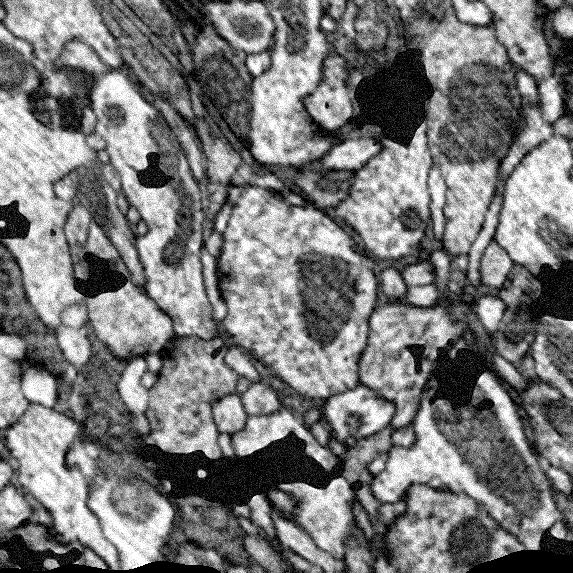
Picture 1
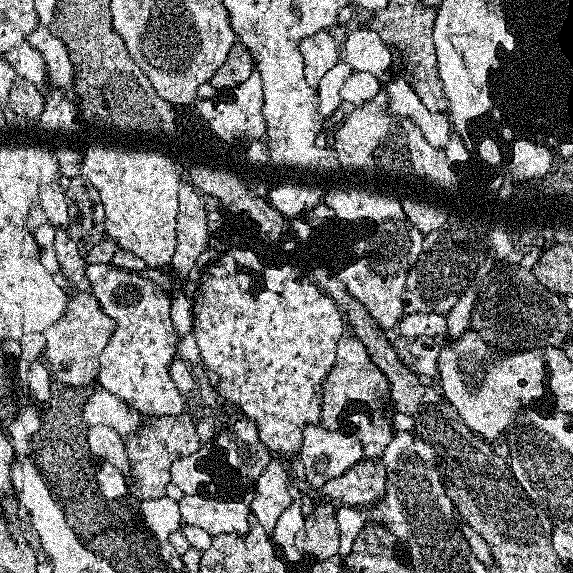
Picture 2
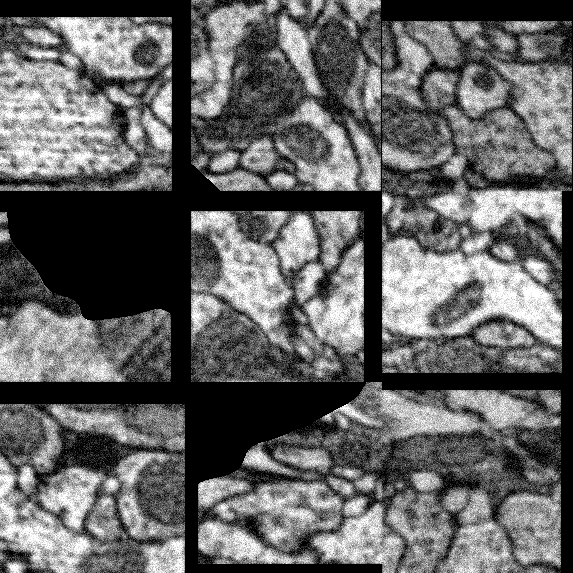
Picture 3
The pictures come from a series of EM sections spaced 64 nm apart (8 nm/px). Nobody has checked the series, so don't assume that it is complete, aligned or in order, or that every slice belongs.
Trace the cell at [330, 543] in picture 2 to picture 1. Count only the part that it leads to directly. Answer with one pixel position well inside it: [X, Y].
[365, 451]

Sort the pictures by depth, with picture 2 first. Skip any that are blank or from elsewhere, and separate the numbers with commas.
2, 3, 1

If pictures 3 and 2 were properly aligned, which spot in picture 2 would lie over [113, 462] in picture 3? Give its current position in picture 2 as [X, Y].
[185, 107]

